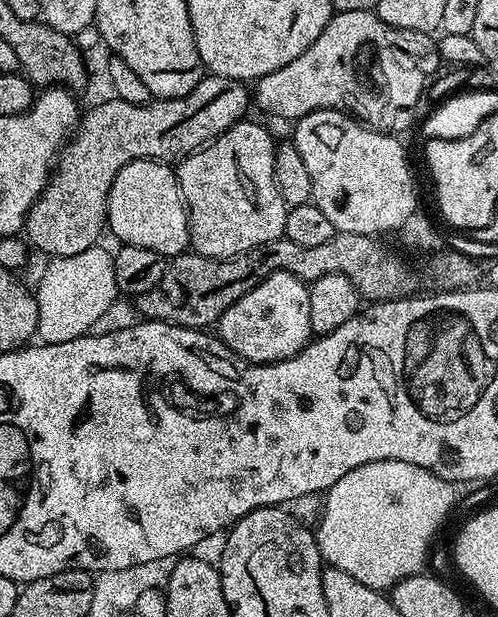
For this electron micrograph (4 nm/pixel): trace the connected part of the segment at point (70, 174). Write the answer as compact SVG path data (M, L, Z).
M211 74L204 76L189 92L180 98L164 98L152 100L147 105L129 104L114 96L108 97L108 102L99 102L91 111L84 113L79 119L79 125L67 145L59 151L59 157L53 167L53 173L47 180L47 186L41 196L27 213L25 238L32 247L51 258L61 256L77 256L77 252L85 252L85 248L93 248L105 234L107 226L107 197L111 191L113 180L125 164L142 158L154 158L157 162L178 164L184 158L203 149L208 142L221 136L233 124L244 121L247 105L253 102L246 81L237 78L226 78Z

